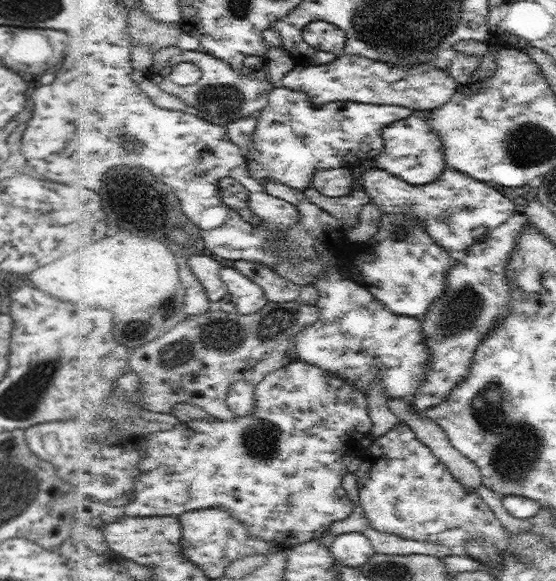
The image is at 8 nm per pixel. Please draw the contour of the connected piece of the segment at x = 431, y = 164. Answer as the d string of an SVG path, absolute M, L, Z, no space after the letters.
M414 110L413 115L396 121L385 129L386 150L376 158L376 167L386 169L413 185L427 185L437 181L449 167L446 141L432 124L432 110Z

